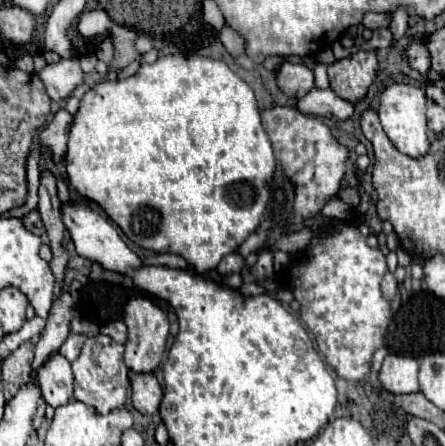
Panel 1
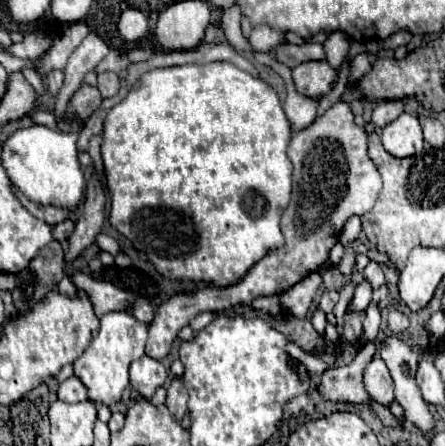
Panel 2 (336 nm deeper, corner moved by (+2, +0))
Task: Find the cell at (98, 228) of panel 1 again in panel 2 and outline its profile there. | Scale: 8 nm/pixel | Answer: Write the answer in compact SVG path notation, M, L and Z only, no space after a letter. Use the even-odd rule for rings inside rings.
M33 125L27 129L17 129L5 141L1 157L3 167L27 199L65 211L75 211L79 207L85 193L85 177L77 161L79 132L59 133L45 125Z

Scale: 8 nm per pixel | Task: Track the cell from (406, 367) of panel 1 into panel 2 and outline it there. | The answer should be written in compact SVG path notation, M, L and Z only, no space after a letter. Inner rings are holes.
M379 353L367 365L363 381L365 381L367 393L371 395L373 401L377 401L381 405L387 405L393 401L393 379L391 379L389 369Z

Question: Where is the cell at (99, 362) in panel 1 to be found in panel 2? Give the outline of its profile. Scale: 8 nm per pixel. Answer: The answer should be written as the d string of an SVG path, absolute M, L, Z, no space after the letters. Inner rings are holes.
M113 311L103 315L97 337L91 341L85 353L81 353L81 357L77 357L77 361L73 363L75 375L85 385L91 401L105 405L115 405L121 401L121 393L129 385L129 365L135 359L133 329L147 329L147 325L139 323L133 315L125 311Z

